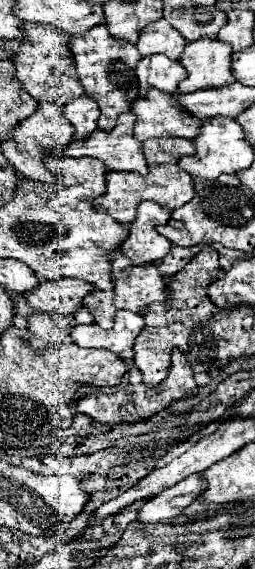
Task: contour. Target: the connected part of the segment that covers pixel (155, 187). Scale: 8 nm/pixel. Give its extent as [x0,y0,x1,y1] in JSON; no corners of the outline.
[94,137,194,225]

